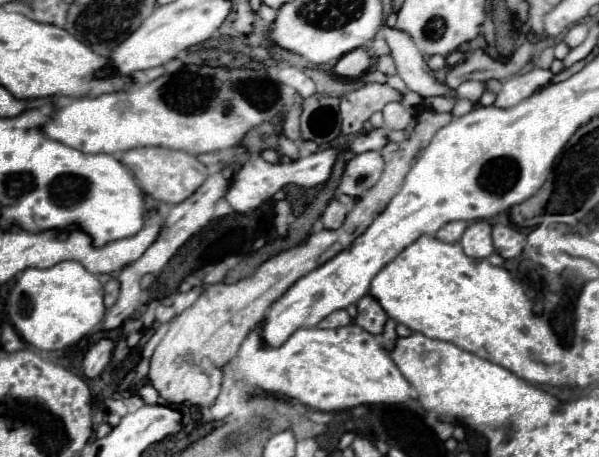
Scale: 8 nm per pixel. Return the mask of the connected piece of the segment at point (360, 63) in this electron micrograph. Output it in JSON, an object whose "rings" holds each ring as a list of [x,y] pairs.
{"rings":[[[354,49],[350,53],[346,53],[334,67],[334,73],[340,77],[348,77],[348,79],[356,79],[362,73],[366,73],[372,65],[370,55],[364,49]]]}

